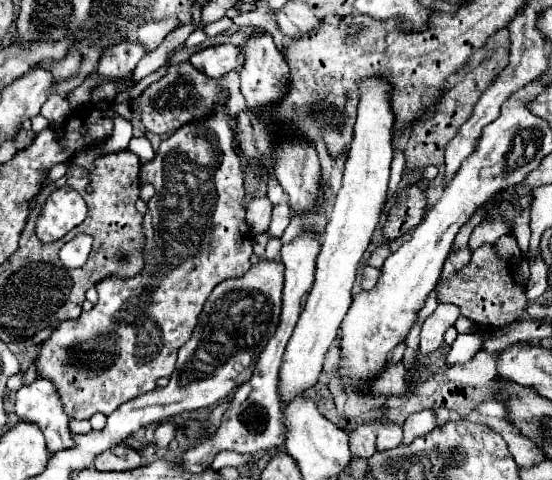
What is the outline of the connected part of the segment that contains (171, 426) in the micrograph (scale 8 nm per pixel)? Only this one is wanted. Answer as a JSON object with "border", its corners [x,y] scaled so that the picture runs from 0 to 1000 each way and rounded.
{"border":[[[304,873],[304,877],[290,877],[286,890],[283,890],[283,931],[304,931],[304,923],[319,910],[319,898],[326,894],[326,885],[315,877],[315,873]]]}

